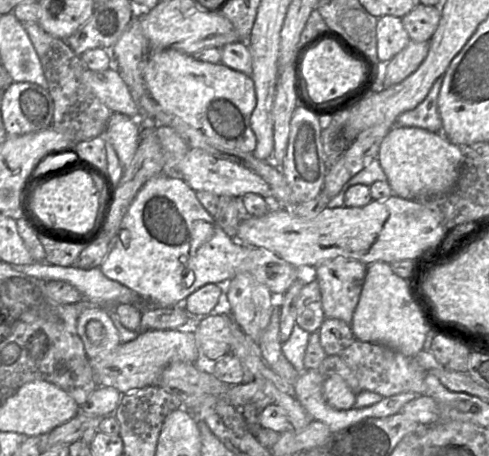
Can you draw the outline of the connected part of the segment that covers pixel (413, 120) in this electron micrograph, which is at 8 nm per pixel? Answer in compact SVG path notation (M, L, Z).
M439 76L426 98L415 108L400 114L395 125L418 127L431 132L442 133L443 123L438 110L438 96L443 79L443 76Z

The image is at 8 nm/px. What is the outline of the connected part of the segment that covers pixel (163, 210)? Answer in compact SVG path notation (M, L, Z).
M162 173L149 179L136 194L117 234L109 243L100 270L110 280L136 292L146 305L160 307L181 306L200 287L231 280L239 273L251 274L258 282L266 285L274 296L283 296L299 277L296 267L273 252L254 245L244 245L237 239L230 238L198 201L196 192L182 177L169 177Z

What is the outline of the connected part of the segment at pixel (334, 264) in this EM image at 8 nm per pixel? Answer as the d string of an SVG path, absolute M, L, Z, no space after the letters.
M336 257L314 269L325 317L351 324L368 266L356 259Z

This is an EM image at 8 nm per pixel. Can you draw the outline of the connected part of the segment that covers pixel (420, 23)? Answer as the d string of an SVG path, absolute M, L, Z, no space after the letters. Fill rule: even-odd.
M419 4L402 18L402 22L410 40L424 42L434 34L440 18L440 7Z

